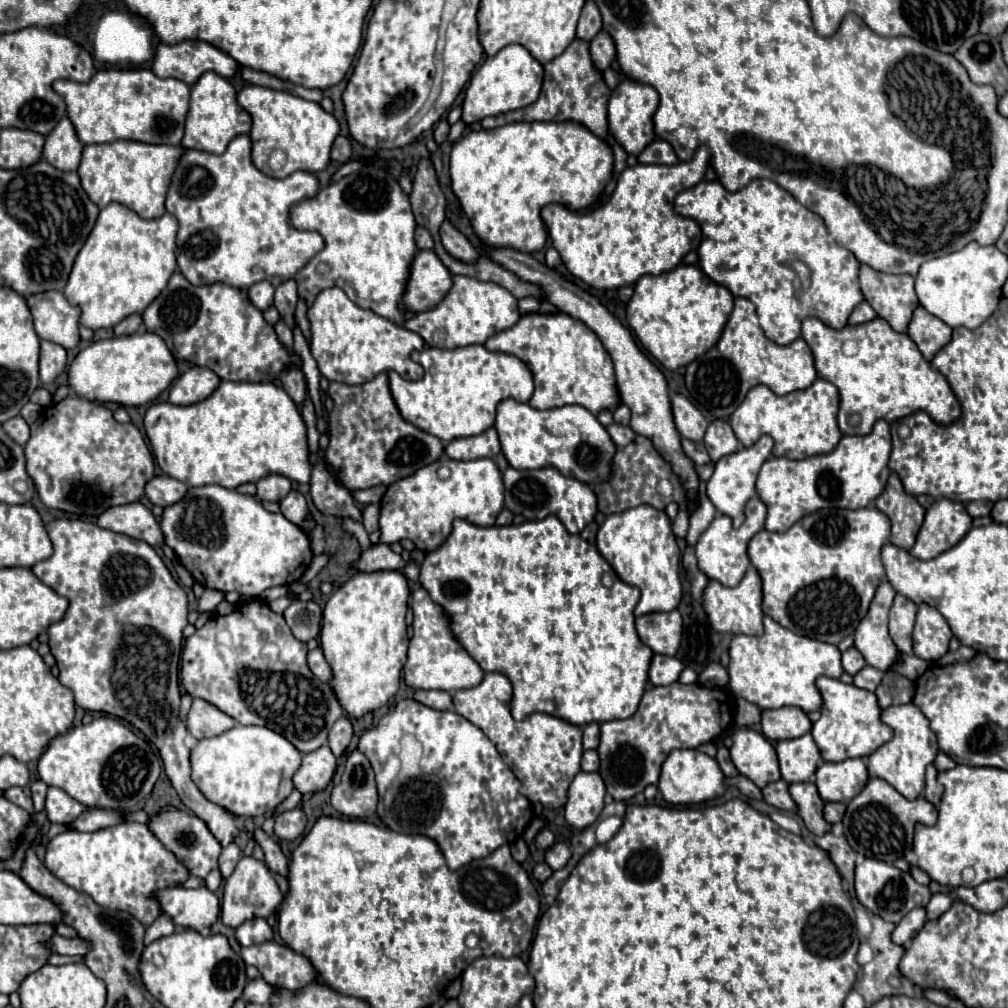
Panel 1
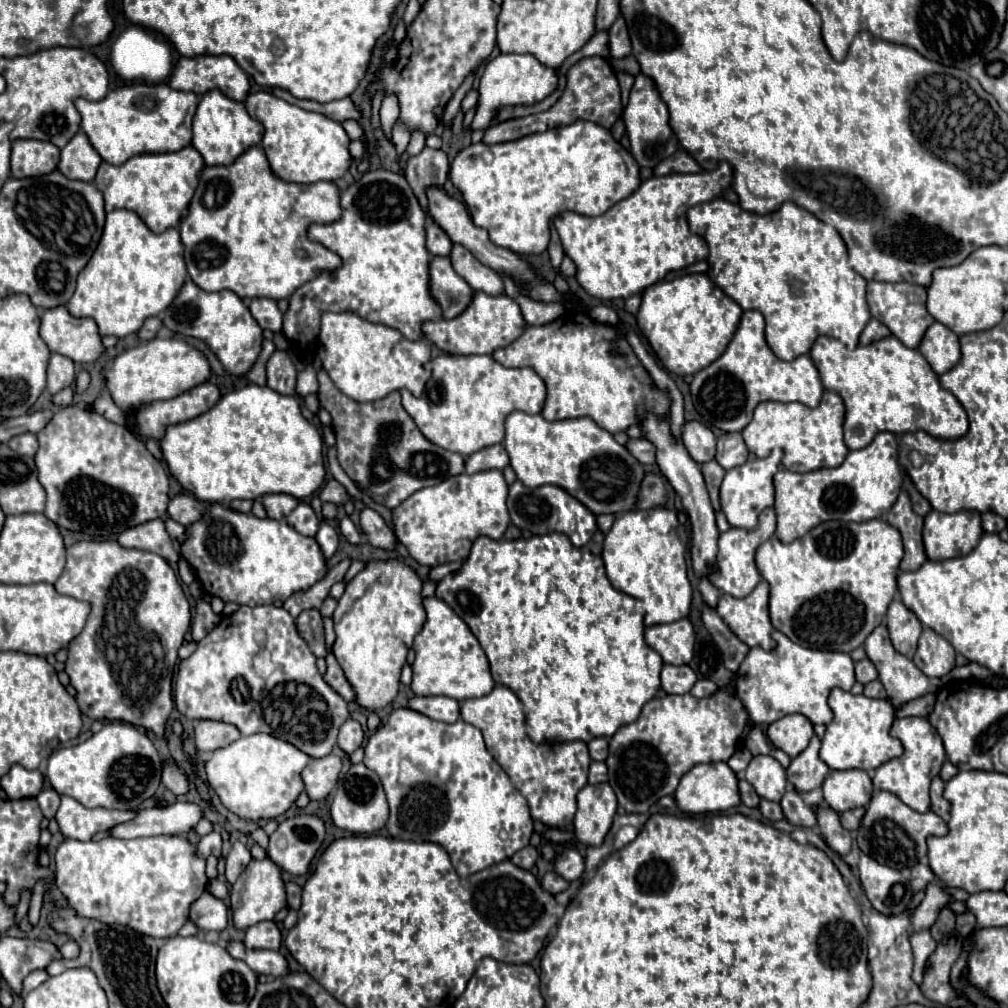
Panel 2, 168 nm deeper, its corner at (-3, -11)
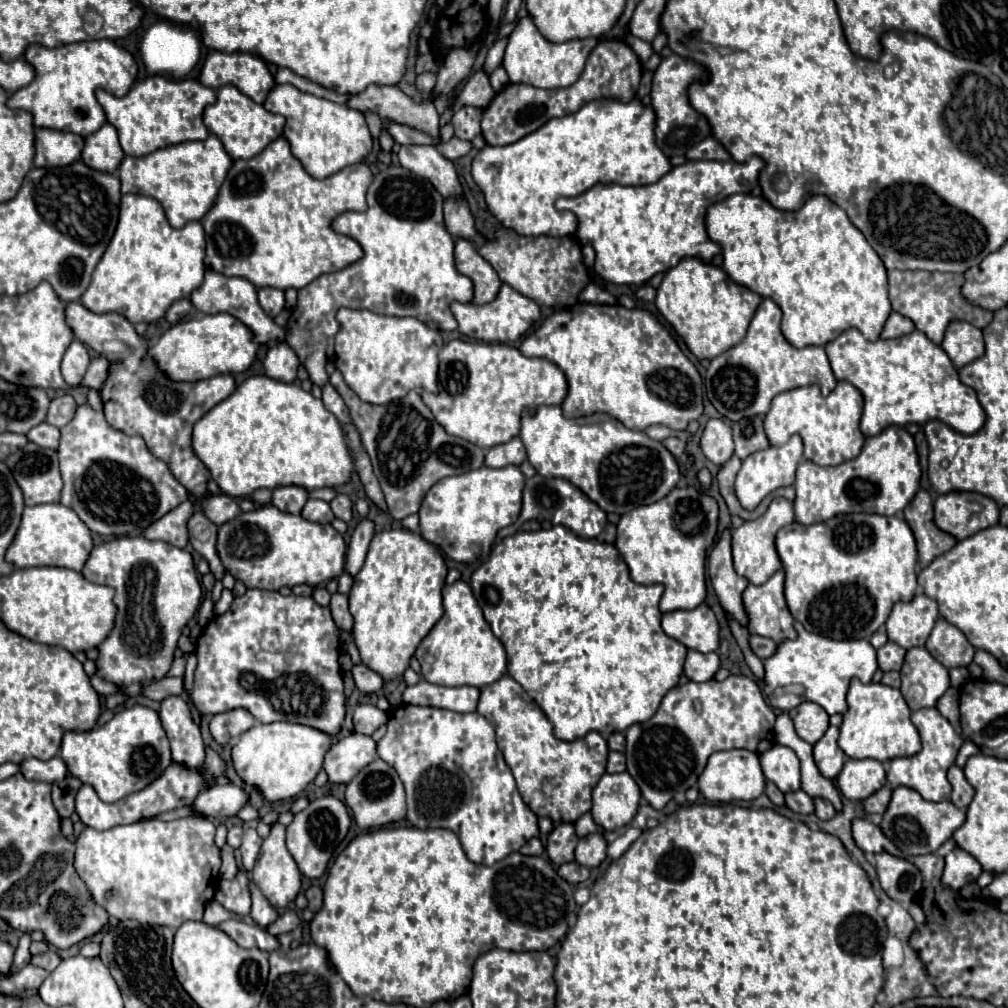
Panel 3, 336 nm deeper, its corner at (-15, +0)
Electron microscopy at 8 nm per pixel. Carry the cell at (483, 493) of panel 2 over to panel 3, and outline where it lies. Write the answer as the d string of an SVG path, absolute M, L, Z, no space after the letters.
M518 466L504 468L476 468L458 476L448 476L436 482L424 496L418 516L420 534L430 544L438 546L448 558L456 562L476 562L490 554L492 540L498 530L518 520L522 506L524 474Z

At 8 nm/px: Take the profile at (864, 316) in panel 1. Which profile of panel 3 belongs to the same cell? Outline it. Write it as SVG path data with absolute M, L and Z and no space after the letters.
M892 312L884 324L884 330L880 334L880 338L898 338L904 334L910 334L914 330L914 322L898 312Z

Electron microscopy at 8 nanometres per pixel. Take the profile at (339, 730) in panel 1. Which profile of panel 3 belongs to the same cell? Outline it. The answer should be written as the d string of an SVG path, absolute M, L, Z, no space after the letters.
M358 704L354 710L354 732L356 734L372 734L378 726L388 722L388 714L372 704Z

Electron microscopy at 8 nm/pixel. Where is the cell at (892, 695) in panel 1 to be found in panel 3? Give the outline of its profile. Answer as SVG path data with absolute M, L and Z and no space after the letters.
M948 688L944 692L944 696L936 702L936 710L944 718L948 718L952 722L952 726L956 726L956 728L960 726L960 722L958 722L958 692L954 688Z

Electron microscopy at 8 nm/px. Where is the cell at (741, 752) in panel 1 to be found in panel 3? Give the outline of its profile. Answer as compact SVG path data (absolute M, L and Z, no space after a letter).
M774 744L764 754L760 754L760 764L764 776L778 786L780 792L800 790L800 762L792 748Z

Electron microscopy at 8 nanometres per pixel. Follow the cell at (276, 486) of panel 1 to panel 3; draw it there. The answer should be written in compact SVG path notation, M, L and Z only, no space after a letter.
M282 486L276 488L272 494L272 504L278 510L290 514L300 514L306 500L308 500L308 492L302 486Z

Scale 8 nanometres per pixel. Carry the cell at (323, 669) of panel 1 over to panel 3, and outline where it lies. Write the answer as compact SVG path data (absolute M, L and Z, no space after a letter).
M354 664L352 666L352 676L354 676L354 682L356 682L356 688L364 694L372 694L372 692L378 692L384 684L384 680L372 672L370 668L366 668L364 664Z

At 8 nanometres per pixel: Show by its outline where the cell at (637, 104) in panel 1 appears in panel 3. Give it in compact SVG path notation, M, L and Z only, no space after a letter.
M670 54L668 58L664 58L652 76L650 98L652 98L652 110L656 116L656 128L654 128L656 146L666 156L672 156L676 152L680 156L684 156L690 146L694 146L694 144L698 144L710 136L710 126L708 126L706 118L700 116L698 112L694 112L694 108L690 106L688 96L686 96L688 84L692 80L702 78L702 76L704 76L704 70L698 64L694 64L692 60L680 58L676 54Z

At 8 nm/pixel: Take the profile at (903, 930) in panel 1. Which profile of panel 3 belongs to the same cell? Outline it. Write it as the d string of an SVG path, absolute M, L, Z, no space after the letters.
M954 848L948 856L946 856L946 864L944 864L944 872L942 872L942 886L946 890L960 890L964 884L974 882L982 872L982 866L978 864L978 860L974 856L970 856L968 852Z

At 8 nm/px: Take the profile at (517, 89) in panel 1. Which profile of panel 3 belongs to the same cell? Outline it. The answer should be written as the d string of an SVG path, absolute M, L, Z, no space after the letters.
M526 16L518 22L518 26L514 28L514 32L508 38L502 68L506 70L508 80L512 84L528 84L534 88L544 88L544 90L572 86L578 80L578 76L582 74L584 62L596 44L598 44L598 38L552 44L538 32L538 28L530 20L530 16Z

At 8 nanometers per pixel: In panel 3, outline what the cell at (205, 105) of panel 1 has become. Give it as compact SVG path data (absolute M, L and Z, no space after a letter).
M234 86L220 88L218 100L204 108L204 124L206 124L208 132L220 138L226 152L234 160L236 158L252 158L252 156L260 154L272 140L282 136L284 122L286 122L284 116L268 112L262 104L252 102L252 98L248 98L246 94L242 94Z

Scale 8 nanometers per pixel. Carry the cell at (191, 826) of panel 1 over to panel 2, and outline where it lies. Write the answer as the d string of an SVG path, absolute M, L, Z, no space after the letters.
M216 831L208 833L208 835L202 837L200 843L198 843L198 853L200 853L200 857L204 857L204 859L206 859L208 855L220 857L220 851L222 851L222 837L220 837L220 833L216 833Z

